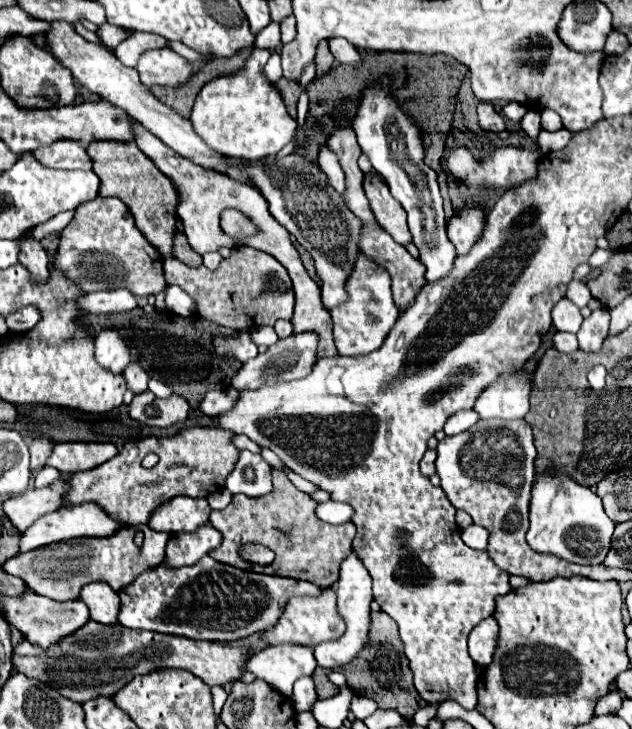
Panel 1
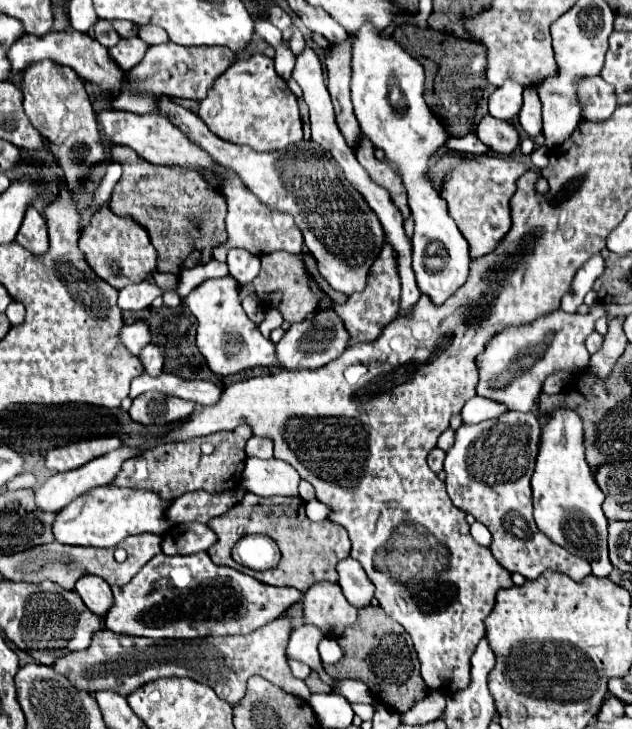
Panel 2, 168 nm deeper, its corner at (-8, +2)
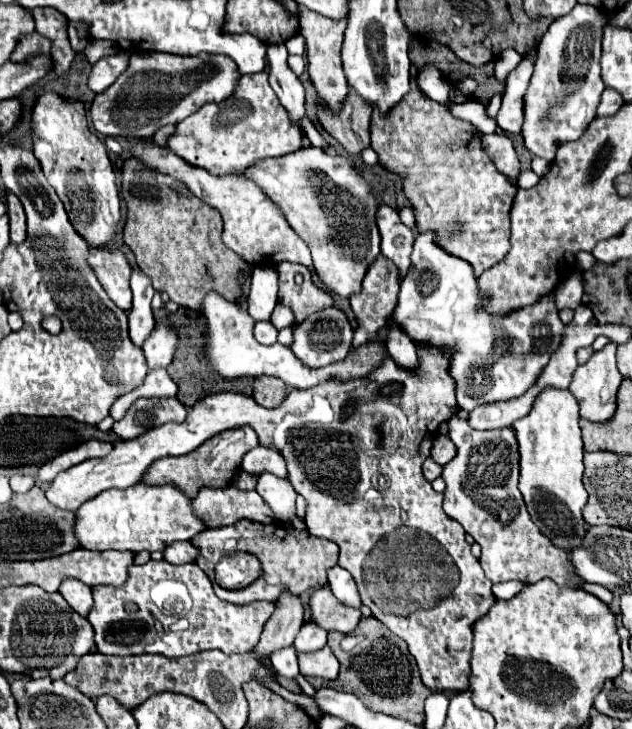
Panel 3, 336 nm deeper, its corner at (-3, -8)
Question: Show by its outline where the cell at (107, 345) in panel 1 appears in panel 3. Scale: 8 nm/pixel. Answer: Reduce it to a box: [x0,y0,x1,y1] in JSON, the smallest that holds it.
[129,267,155,347]

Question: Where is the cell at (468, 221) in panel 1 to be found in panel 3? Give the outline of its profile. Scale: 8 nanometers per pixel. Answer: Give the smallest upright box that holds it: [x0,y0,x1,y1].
[371,87,519,277]

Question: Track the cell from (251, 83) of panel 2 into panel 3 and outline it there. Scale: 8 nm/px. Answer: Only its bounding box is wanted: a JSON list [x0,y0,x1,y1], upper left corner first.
[167,73,301,175]

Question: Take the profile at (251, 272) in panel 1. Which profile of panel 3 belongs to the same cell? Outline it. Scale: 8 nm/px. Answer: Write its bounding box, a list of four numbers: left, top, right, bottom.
[275,261,333,325]

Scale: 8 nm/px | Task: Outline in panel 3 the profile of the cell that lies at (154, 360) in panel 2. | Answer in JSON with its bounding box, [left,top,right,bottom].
[141,307,177,369]

